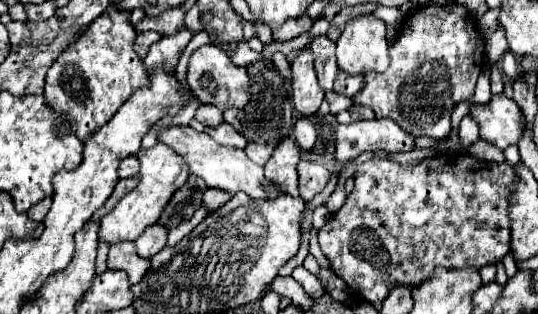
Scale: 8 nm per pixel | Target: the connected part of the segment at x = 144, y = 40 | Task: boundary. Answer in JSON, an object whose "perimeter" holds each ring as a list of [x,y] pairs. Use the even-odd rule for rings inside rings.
{"perimeter":[[[140,32],[138,38],[136,38],[136,46],[134,46],[136,54],[144,60],[146,54],[148,54],[148,48],[150,48],[154,42],[158,42],[160,38],[162,38],[162,34],[158,34],[158,32]]]}

